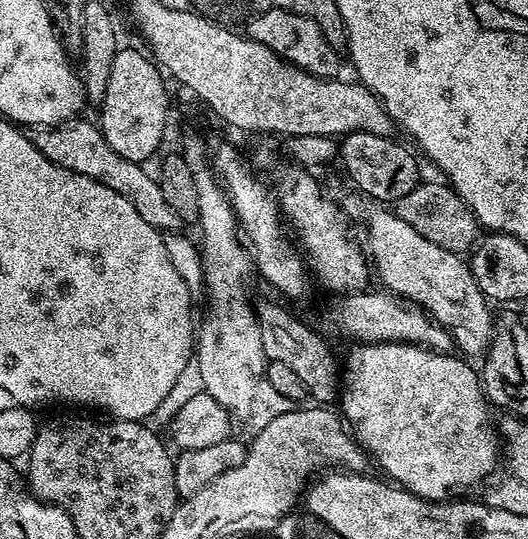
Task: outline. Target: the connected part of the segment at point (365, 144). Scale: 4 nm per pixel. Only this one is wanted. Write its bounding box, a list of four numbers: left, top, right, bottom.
[339,131,423,205]

